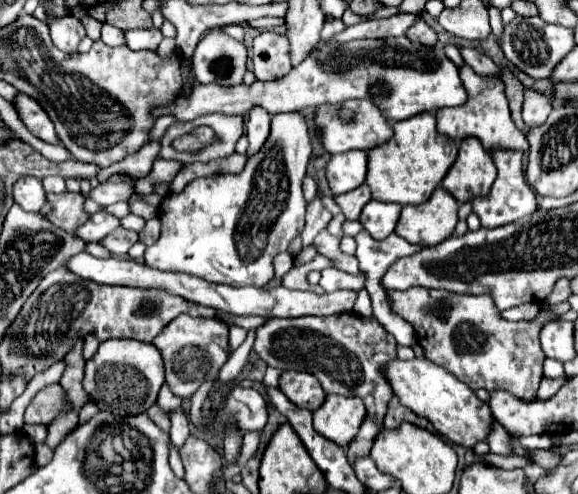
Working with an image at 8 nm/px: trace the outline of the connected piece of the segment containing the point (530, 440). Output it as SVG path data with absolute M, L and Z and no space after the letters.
M541 433L530 436L520 436L520 443L529 449L548 450L553 446L553 440L550 433Z

